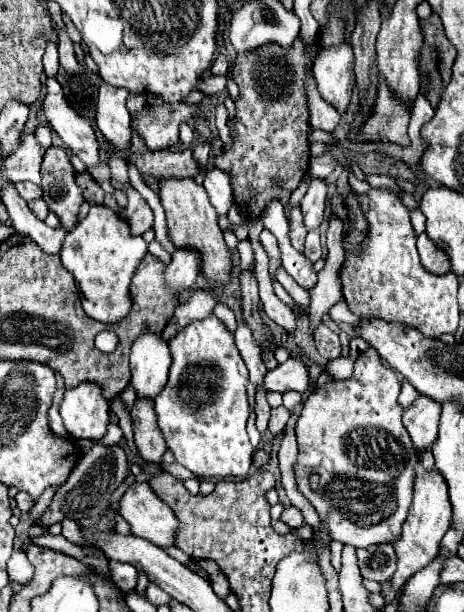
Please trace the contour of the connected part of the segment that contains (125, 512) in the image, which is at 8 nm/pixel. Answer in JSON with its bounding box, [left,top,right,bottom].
[120,482,180,548]

